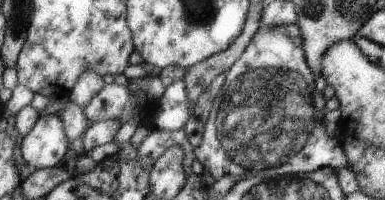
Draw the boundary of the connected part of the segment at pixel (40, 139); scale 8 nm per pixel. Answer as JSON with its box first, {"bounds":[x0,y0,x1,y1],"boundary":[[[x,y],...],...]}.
{"bounds":[22,114,69,169],"boundary":[[[57,114],[41,115],[36,125],[22,138],[22,157],[38,169],[60,165],[69,150],[69,139]]]}

